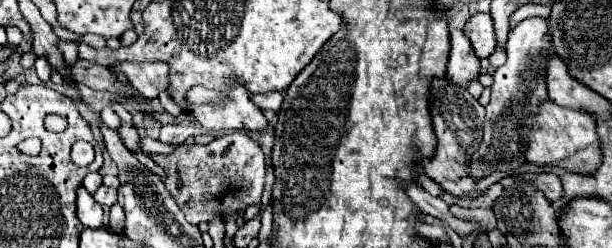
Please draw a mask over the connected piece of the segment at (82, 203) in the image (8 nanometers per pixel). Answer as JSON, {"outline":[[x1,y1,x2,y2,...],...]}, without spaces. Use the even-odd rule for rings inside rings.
{"outline":[[85,188,77,190,77,218,87,228,103,226,103,208,93,200,93,196]]}

